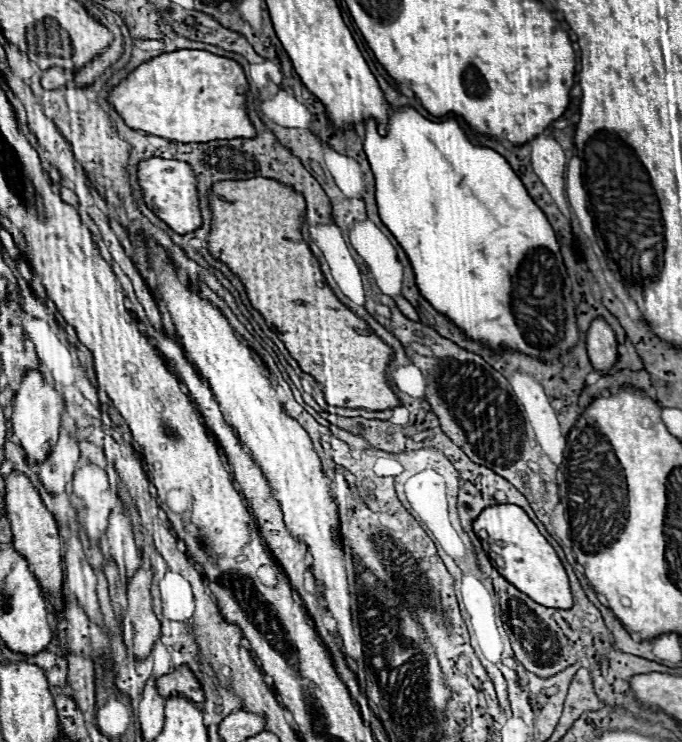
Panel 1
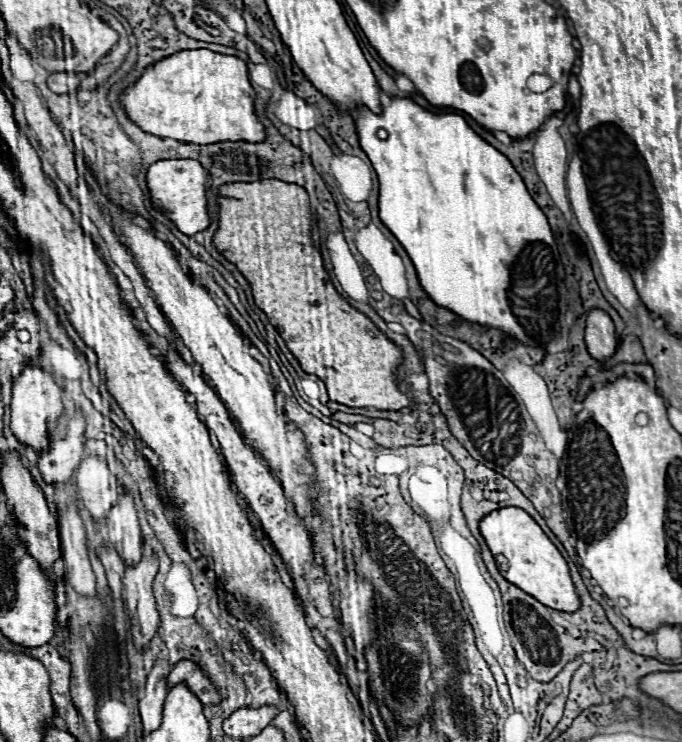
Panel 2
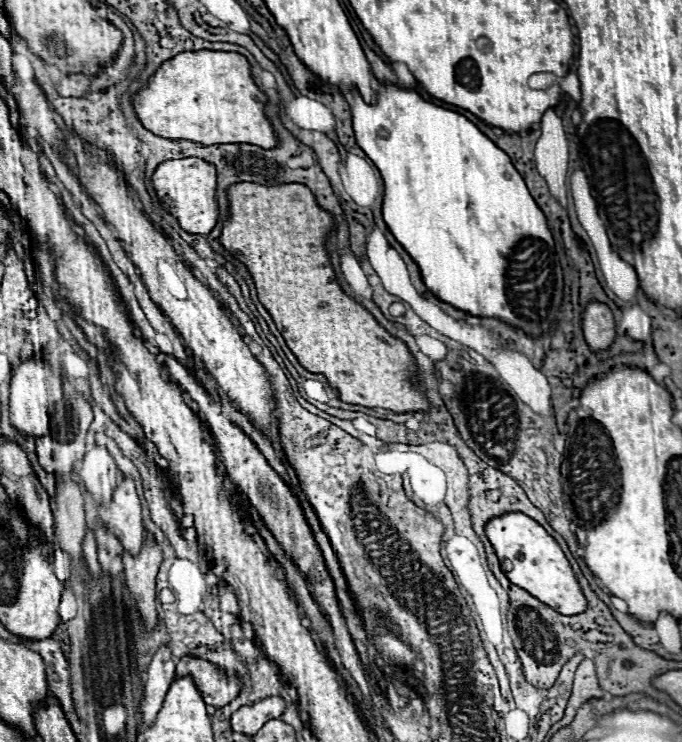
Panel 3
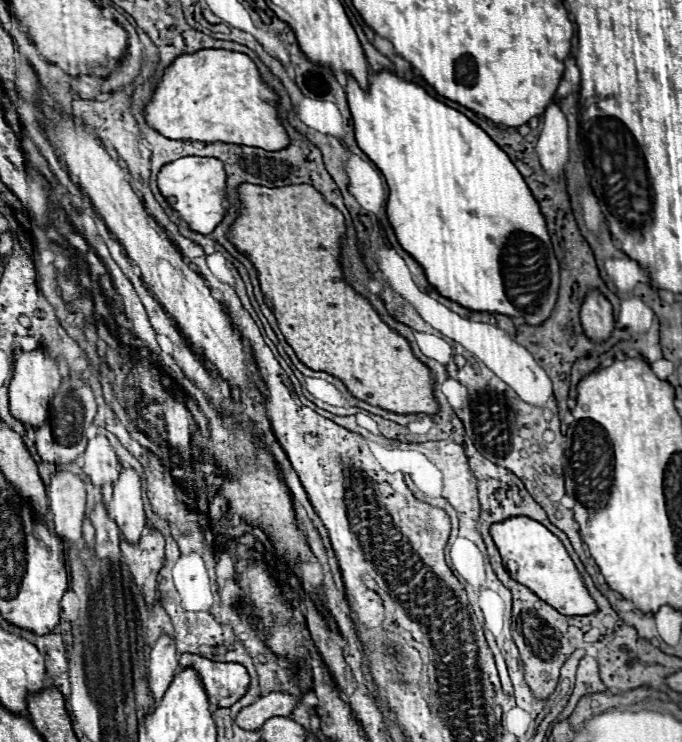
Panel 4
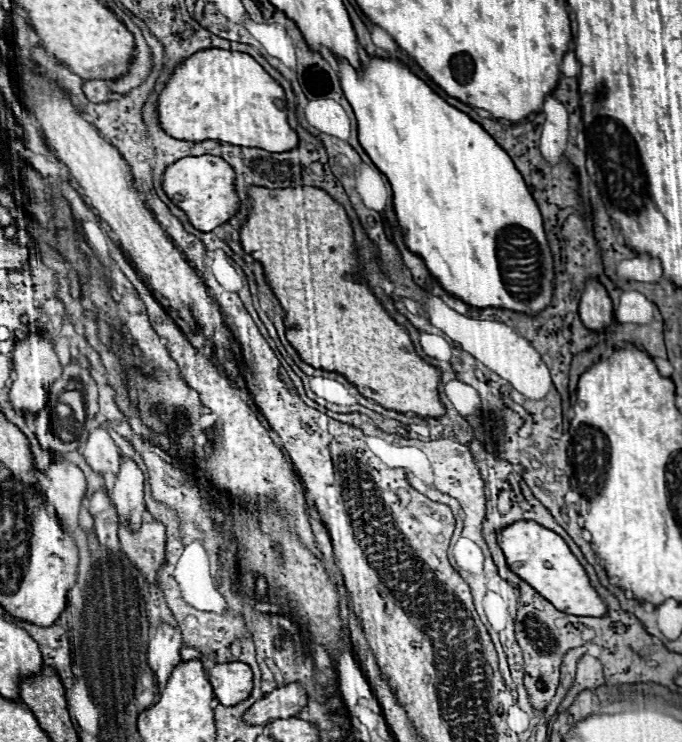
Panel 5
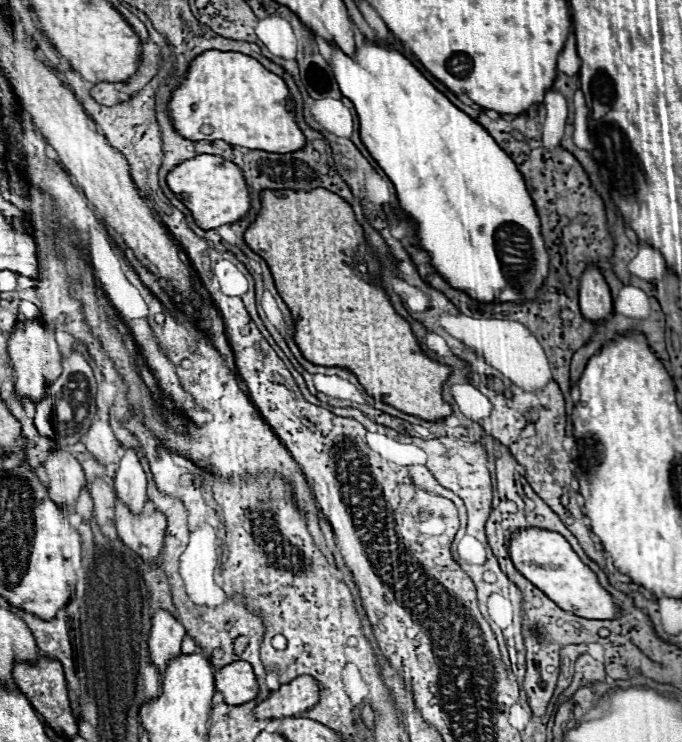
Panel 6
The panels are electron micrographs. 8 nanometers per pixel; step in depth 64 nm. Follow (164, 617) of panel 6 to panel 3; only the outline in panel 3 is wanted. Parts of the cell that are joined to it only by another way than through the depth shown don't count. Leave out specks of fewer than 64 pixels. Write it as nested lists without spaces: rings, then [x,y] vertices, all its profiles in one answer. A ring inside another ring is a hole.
[[[160,646],[154,656],[152,662],[148,666],[148,680],[144,686],[144,700],[142,700],[142,716],[144,716],[144,724],[150,726],[156,720],[156,714],[162,708],[164,696],[174,680],[174,666],[176,660],[172,656],[170,646]]]

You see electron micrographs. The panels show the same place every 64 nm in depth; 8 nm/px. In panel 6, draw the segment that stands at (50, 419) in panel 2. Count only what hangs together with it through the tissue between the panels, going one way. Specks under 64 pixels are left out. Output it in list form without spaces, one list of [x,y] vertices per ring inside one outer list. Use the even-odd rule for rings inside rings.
[[[22,320],[12,328],[10,340],[8,340],[8,352],[10,352],[10,360],[14,366],[14,374],[16,374],[16,396],[18,398],[32,398],[34,402],[38,402],[44,396],[44,390],[50,382],[54,382],[58,378],[58,374],[62,374],[62,354],[56,342],[56,332],[54,328],[42,324],[40,320]]]

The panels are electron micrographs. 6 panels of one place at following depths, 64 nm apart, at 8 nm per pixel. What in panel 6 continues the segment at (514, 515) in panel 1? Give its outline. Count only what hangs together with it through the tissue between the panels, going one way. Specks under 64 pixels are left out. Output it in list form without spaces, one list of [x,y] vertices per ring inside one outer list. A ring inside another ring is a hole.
[[[538,528],[516,532],[510,542],[510,558],[514,566],[562,610],[580,618],[618,618],[620,606],[614,602],[612,594],[602,588],[598,576],[580,560],[580,556],[558,532]]]

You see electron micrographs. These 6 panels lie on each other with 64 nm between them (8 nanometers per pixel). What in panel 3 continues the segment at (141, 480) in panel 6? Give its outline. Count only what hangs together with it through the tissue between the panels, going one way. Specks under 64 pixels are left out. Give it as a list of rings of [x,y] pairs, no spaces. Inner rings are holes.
[[[124,476],[114,490],[114,498],[110,506],[102,512],[104,522],[122,542],[124,550],[130,554],[138,554],[144,542],[144,526],[142,526],[142,506],[136,494],[136,482],[130,476]]]

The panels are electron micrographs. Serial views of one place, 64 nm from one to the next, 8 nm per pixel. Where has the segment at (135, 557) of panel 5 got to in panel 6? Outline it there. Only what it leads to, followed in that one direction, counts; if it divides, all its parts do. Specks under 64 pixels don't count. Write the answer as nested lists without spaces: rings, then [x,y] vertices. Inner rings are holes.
[[[116,496],[116,526],[122,542],[138,552],[142,560],[156,562],[166,530],[166,516],[154,508],[142,514],[132,514],[130,508]]]

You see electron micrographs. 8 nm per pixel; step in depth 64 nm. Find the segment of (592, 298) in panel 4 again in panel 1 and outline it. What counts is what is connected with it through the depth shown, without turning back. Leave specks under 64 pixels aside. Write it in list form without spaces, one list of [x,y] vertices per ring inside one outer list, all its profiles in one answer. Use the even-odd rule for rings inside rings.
[[[594,318],[588,334],[586,334],[586,346],[588,346],[588,356],[592,366],[598,372],[610,372],[614,362],[616,362],[616,336],[610,324],[604,318]]]

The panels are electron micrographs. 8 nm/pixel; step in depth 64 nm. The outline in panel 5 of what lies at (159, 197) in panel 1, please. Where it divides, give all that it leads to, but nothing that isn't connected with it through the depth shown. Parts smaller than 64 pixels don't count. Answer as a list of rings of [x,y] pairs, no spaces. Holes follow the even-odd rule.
[[[188,156],[166,168],[162,186],[166,194],[186,212],[192,226],[202,232],[212,232],[214,228],[228,222],[240,210],[240,196],[236,192],[236,174],[228,162],[220,156]]]

